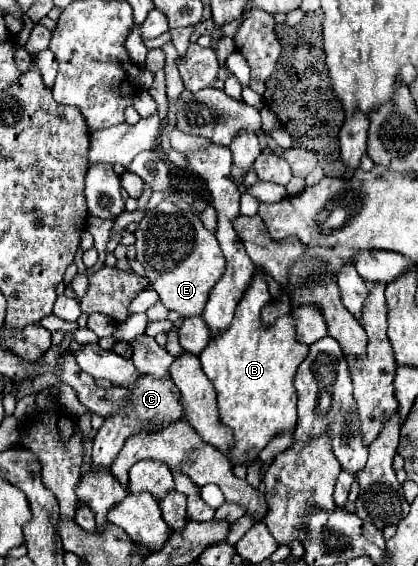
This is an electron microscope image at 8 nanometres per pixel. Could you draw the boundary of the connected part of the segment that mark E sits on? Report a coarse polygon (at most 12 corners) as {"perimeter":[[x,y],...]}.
{"perimeter":[[164,200],[134,236],[162,304],[200,314],[224,274],[214,232]]}

